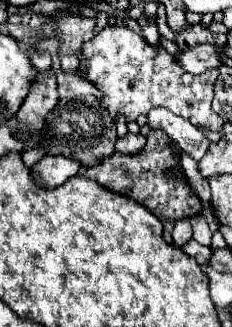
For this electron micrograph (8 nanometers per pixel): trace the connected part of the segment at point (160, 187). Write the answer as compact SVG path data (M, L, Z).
M150 130L150 134L146 136L146 146L138 154L114 152L112 156L108 156L106 160L102 160L100 164L92 168L80 168L80 176L96 180L104 188L110 188L112 192L118 192L122 196L128 196L140 202L154 216L158 216L158 220L164 224L164 240L168 244L172 242L170 234L172 234L176 220L194 218L202 212L202 202L196 196L196 192L190 188L190 184L184 180L184 176L182 180L178 180L176 176L170 174L170 168L174 168L172 164L180 164L178 154L170 146L172 142L174 140L166 132Z

